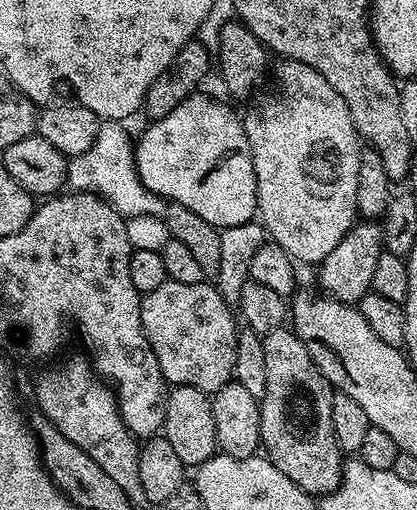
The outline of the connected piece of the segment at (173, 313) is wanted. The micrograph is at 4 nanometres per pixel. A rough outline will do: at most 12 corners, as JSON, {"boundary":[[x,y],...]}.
{"boundary":[[214,284],[142,294],[168,386],[232,380],[237,317]]}

